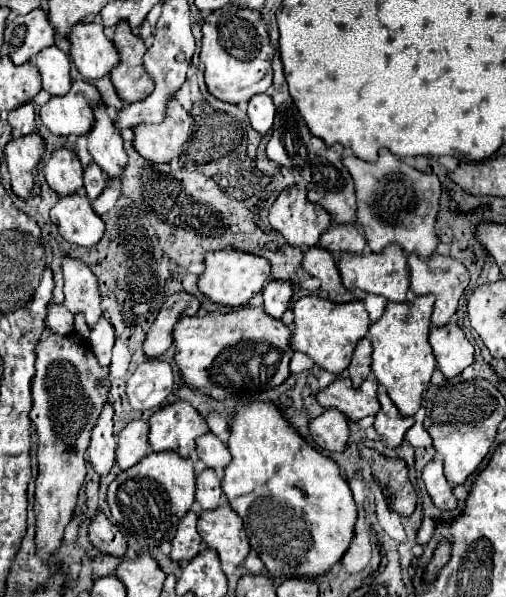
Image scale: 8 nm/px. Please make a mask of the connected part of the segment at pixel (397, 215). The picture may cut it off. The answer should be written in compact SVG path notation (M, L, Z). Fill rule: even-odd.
M381 150L377 162L363 162L353 154L343 156L343 164L353 174L357 194L357 226L367 238L373 252L381 252L387 244L397 242L407 254L415 252L419 258L429 258L437 246L435 218L439 210L441 184L433 172L419 172L409 168L389 150Z

